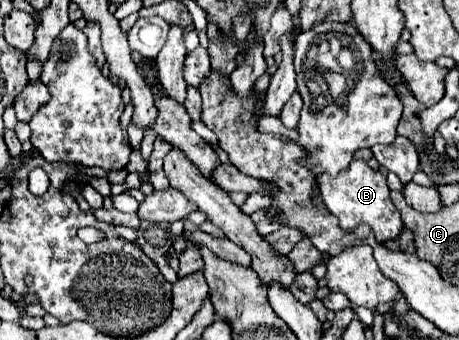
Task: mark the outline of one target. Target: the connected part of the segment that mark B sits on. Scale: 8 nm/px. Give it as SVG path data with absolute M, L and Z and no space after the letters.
M352 160L352 164L346 170L342 170L338 176L322 172L320 176L316 176L316 184L320 188L322 202L338 218L342 230L354 230L360 222L364 222L374 230L378 242L386 242L400 234L402 220L400 212L396 212L390 200L386 176L380 174L378 170L372 170L364 160Z

